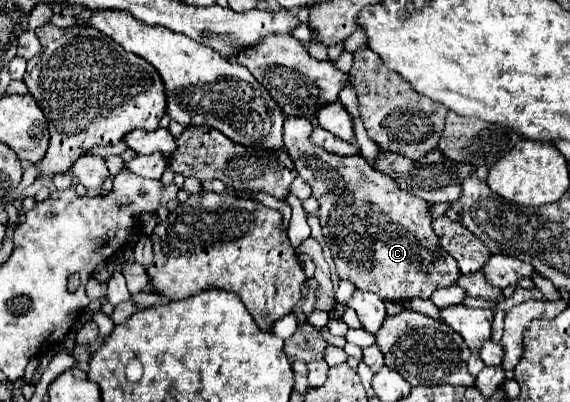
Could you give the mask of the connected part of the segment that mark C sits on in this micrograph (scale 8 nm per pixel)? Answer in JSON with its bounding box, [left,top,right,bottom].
[284,116,462,302]

